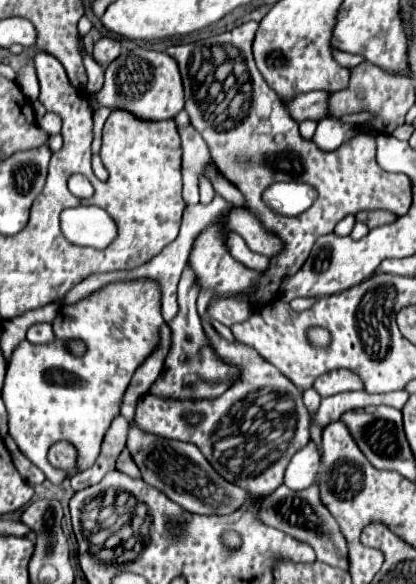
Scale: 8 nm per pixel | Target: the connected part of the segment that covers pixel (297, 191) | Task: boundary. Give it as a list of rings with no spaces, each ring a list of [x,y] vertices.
[[[274,183],[264,193],[264,203],[278,215],[294,217],[304,213],[316,201],[316,189],[306,183]]]

